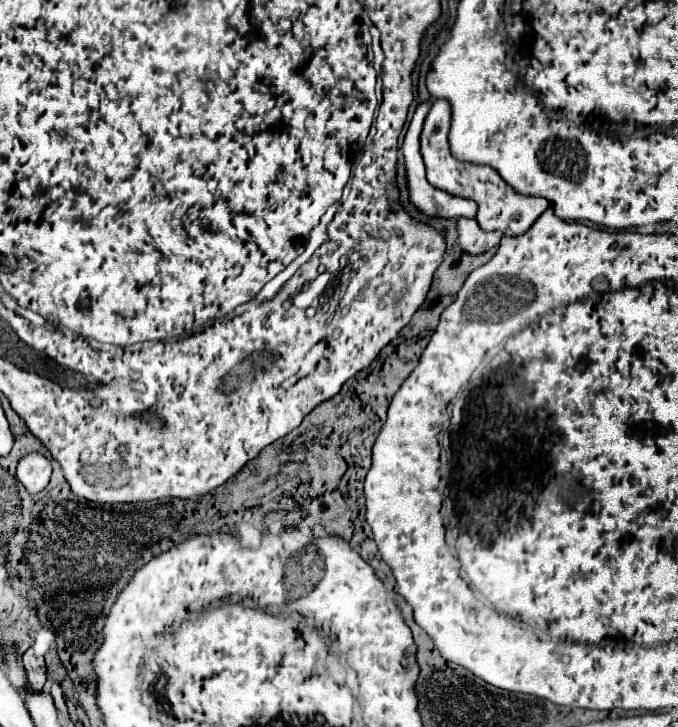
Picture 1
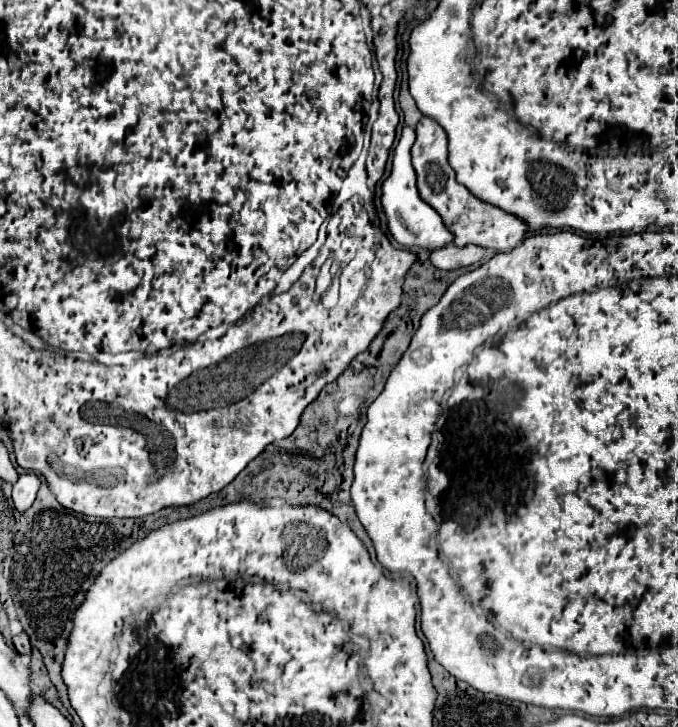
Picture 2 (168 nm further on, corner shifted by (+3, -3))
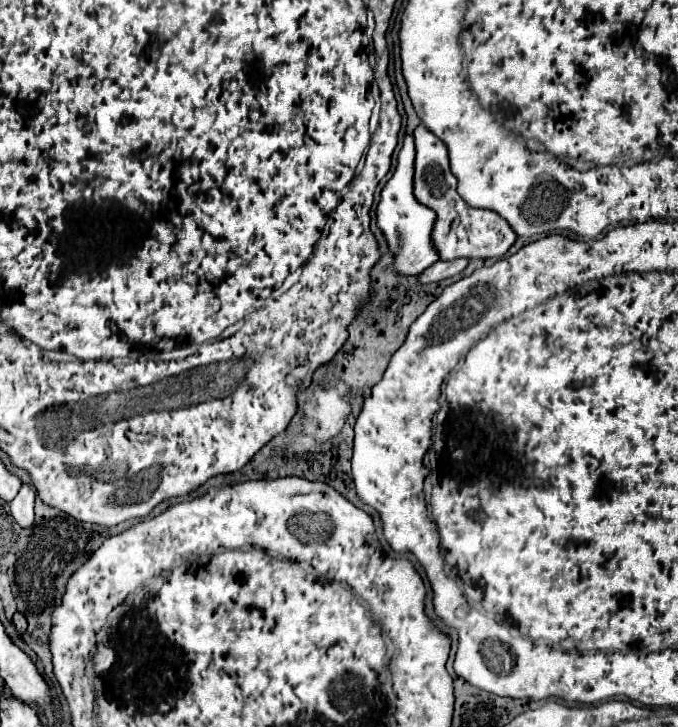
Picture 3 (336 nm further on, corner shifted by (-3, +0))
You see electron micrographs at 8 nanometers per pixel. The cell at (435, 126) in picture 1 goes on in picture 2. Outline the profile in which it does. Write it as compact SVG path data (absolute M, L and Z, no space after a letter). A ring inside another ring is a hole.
M421 118L415 126L415 132L417 140L411 148L411 158L413 168L417 172L419 196L423 202L429 202L429 206L439 212L447 230L455 236L453 244L459 248L475 244L495 252L507 252L519 246L527 232L527 226L513 214L505 214L501 208L485 204L479 198L473 198L473 194L469 194L469 190L455 180L455 172L447 164L447 136L443 130L439 130L439 124L431 118Z

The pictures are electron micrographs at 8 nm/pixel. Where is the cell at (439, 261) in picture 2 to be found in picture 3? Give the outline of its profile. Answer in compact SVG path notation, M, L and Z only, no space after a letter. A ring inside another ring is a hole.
M467 257L453 259L453 261L437 261L437 263L433 263L429 269L425 269L421 273L421 281L423 283L431 283L431 281L441 281L441 279L453 277L453 275L461 273L467 265L469 265Z

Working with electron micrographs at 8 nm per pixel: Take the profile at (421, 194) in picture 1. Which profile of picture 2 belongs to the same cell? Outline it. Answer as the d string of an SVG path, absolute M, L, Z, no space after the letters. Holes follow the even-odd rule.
M405 126L401 132L401 140L395 148L395 156L393 156L393 170L391 176L381 184L381 208L385 212L387 218L387 228L391 232L391 236L405 248L425 248L429 252L439 250L447 244L451 244L453 236L451 232L445 228L443 220L439 218L439 214L419 198L417 192L417 184L415 184L415 170L411 166L411 146L415 142L415 130Z

